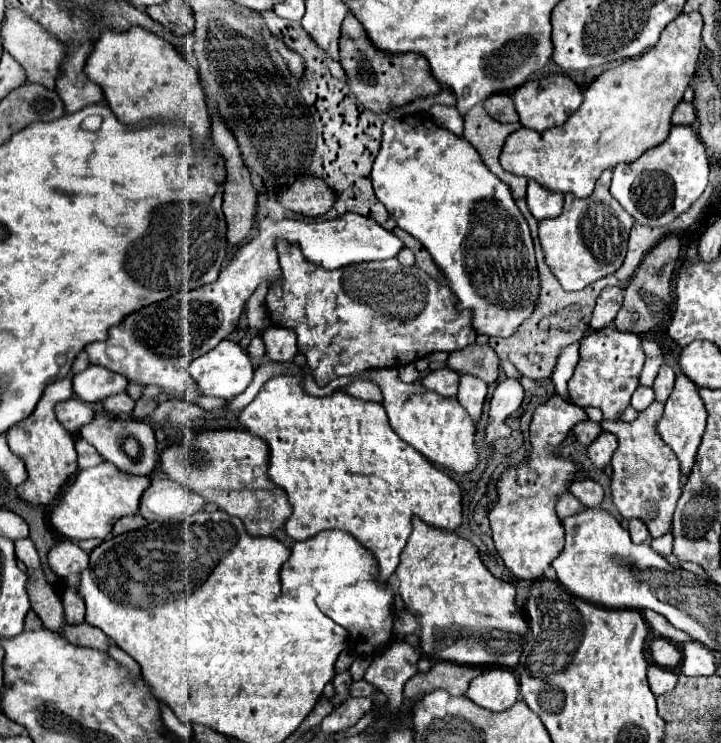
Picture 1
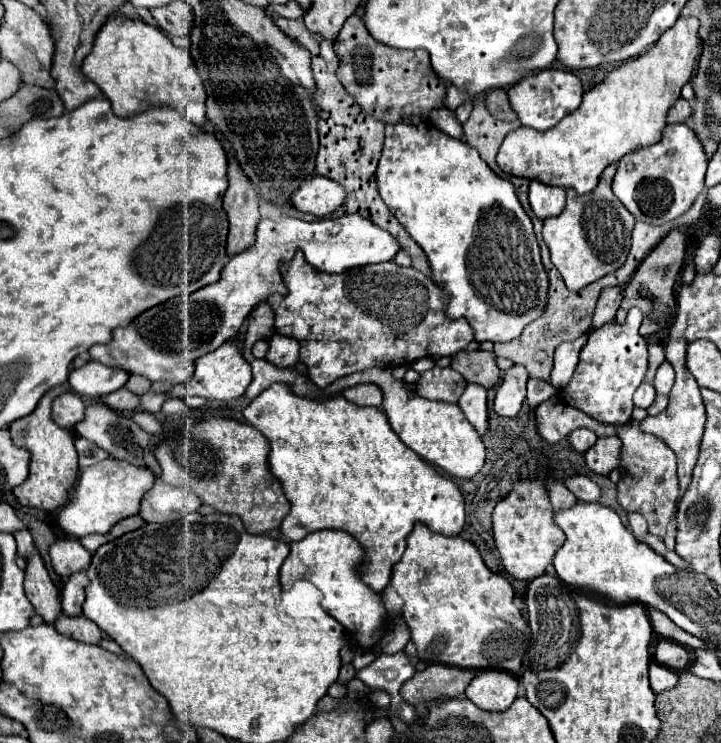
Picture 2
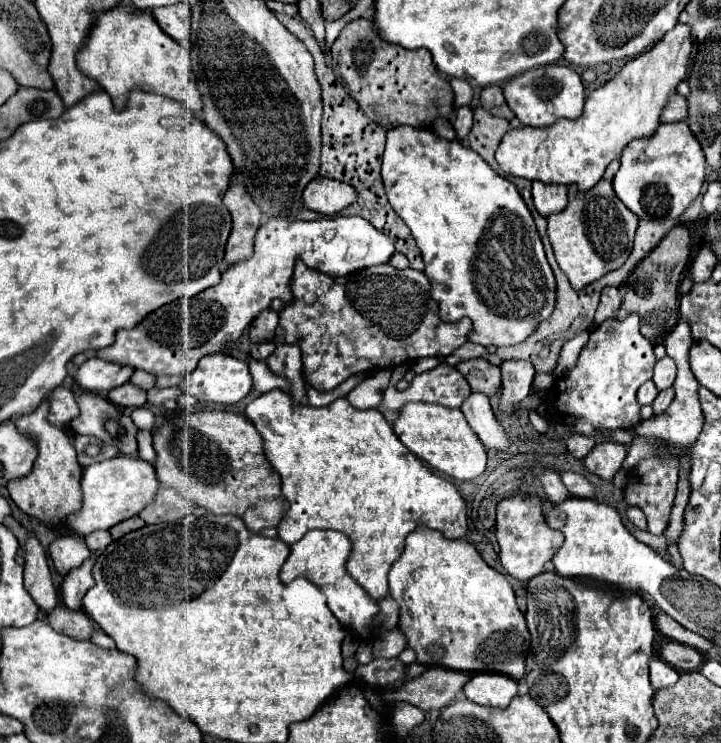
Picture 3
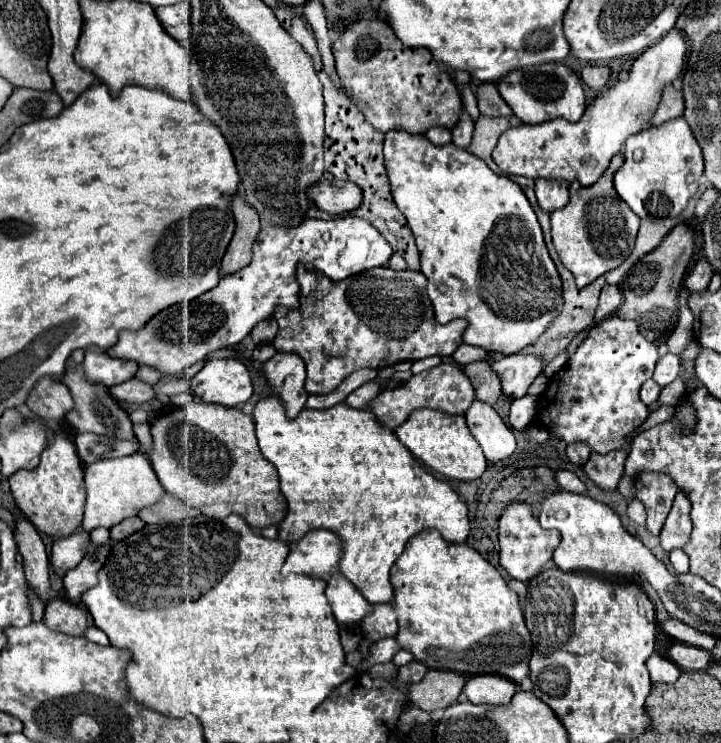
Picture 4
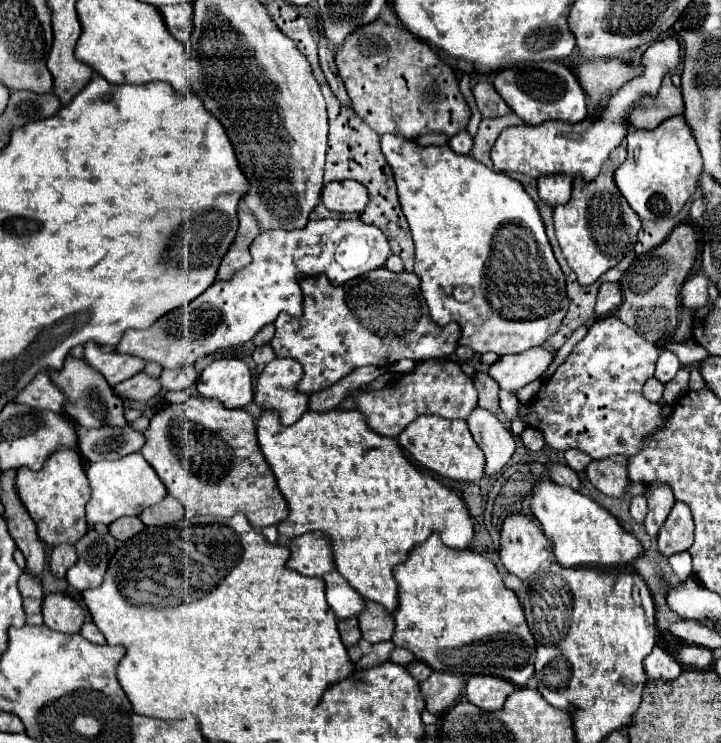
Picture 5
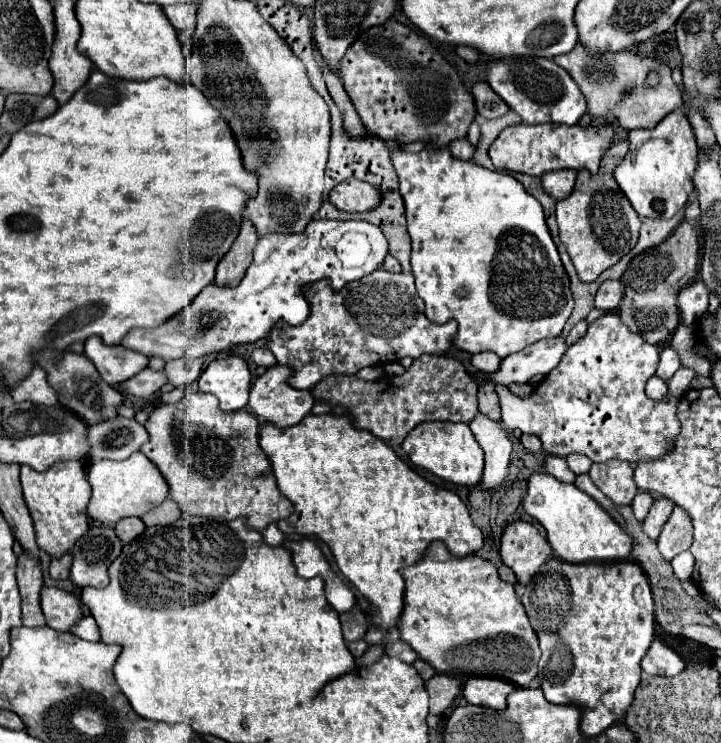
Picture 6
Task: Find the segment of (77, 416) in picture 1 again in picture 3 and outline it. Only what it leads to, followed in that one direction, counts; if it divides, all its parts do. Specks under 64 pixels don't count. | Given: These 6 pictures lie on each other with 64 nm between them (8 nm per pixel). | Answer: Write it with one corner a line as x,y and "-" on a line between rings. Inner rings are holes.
64,386
54,388
48,398
50,398
50,412
48,412
48,422
50,424
64,426
80,414
76,398
68,388
64,388

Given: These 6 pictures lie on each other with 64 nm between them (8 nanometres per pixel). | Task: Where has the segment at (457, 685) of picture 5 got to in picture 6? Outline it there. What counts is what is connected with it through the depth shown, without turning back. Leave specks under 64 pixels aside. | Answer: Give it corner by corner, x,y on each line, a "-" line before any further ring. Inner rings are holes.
436,674
426,682
426,690
430,692
430,714
444,714
460,692
460,684
456,678
448,674

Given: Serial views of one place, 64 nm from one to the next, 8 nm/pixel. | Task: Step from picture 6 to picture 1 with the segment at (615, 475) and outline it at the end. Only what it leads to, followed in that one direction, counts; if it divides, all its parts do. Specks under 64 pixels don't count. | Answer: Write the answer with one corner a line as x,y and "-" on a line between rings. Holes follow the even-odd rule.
602,432
590,446
588,446
588,458
596,468
606,468
612,460
612,454
618,448
618,440
614,434

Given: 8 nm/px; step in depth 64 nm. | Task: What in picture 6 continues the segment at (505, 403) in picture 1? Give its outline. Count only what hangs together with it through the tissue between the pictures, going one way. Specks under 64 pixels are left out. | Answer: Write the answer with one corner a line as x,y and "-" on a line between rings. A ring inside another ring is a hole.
554,336
548,340
540,340
522,352
516,352
512,356
506,356
500,364
500,370
496,374
488,374
488,380
494,380
498,384
514,384
514,382
528,382
532,376
546,374
566,352
566,340
564,336

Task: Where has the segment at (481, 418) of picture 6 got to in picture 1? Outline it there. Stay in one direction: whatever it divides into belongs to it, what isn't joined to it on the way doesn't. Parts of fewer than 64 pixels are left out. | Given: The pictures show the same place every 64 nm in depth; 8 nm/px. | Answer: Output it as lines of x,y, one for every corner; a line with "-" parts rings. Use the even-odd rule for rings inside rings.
460,376
460,388
456,398
462,404
462,408
468,412
468,416
474,420
474,424
478,424
486,400
486,384
474,376

